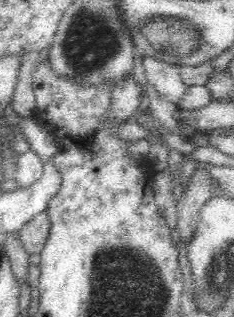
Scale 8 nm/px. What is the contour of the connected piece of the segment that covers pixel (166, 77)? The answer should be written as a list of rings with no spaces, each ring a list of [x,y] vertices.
[[[148,55],[142,57],[142,62],[147,81],[158,91],[161,98],[176,105],[186,87],[179,75],[179,67]]]

